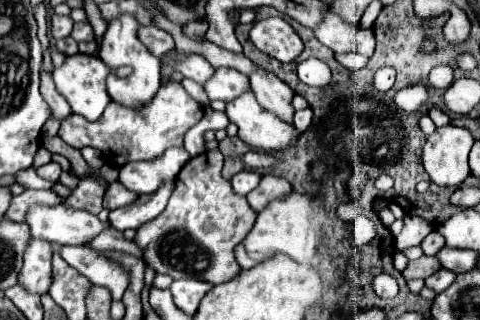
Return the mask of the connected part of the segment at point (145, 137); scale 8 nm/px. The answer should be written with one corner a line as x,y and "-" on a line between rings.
171,50
165,54
161,62
163,86
147,106
131,110
121,104
109,102
101,118
95,122
89,122
79,114
69,114
69,118
63,118
61,122
59,136
77,150
85,146
99,150
107,162
123,162
123,158
125,162
151,160
159,158
171,146
183,146
185,132
203,118
203,106
185,92
181,82
171,82
171,74
175,72
173,62
177,62
177,58
185,58
185,52

